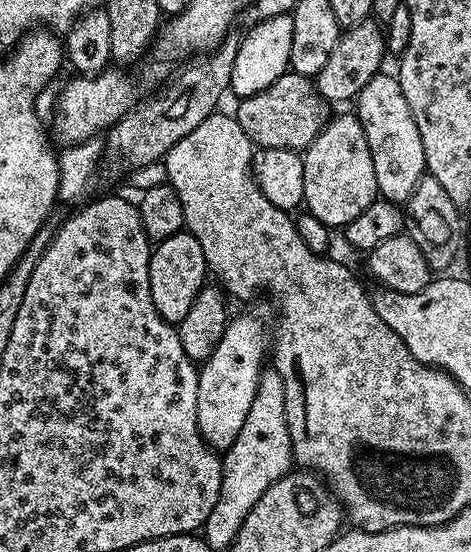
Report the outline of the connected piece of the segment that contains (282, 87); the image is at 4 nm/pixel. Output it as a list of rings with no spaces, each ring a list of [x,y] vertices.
[[[288,71],[273,86],[261,90],[252,96],[240,99],[235,120],[245,130],[252,145],[265,148],[306,149],[315,135],[323,128],[324,101],[316,93],[316,85],[308,77]]]

